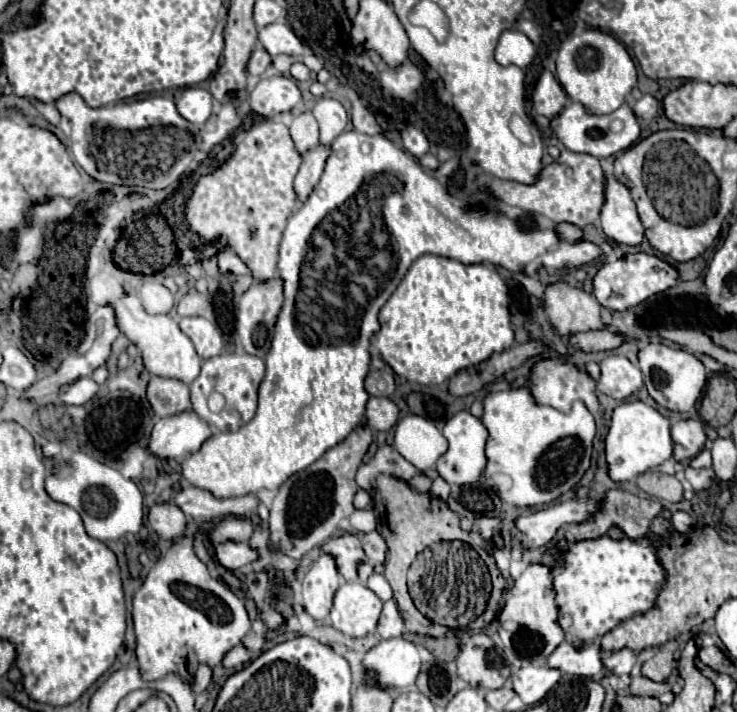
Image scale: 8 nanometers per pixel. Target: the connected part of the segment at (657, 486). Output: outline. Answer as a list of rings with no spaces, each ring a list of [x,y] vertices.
[[[646,471],[642,475],[638,475],[636,479],[638,487],[662,501],[670,501],[670,503],[678,503],[682,501],[682,485],[676,477],[666,475],[662,471]]]

